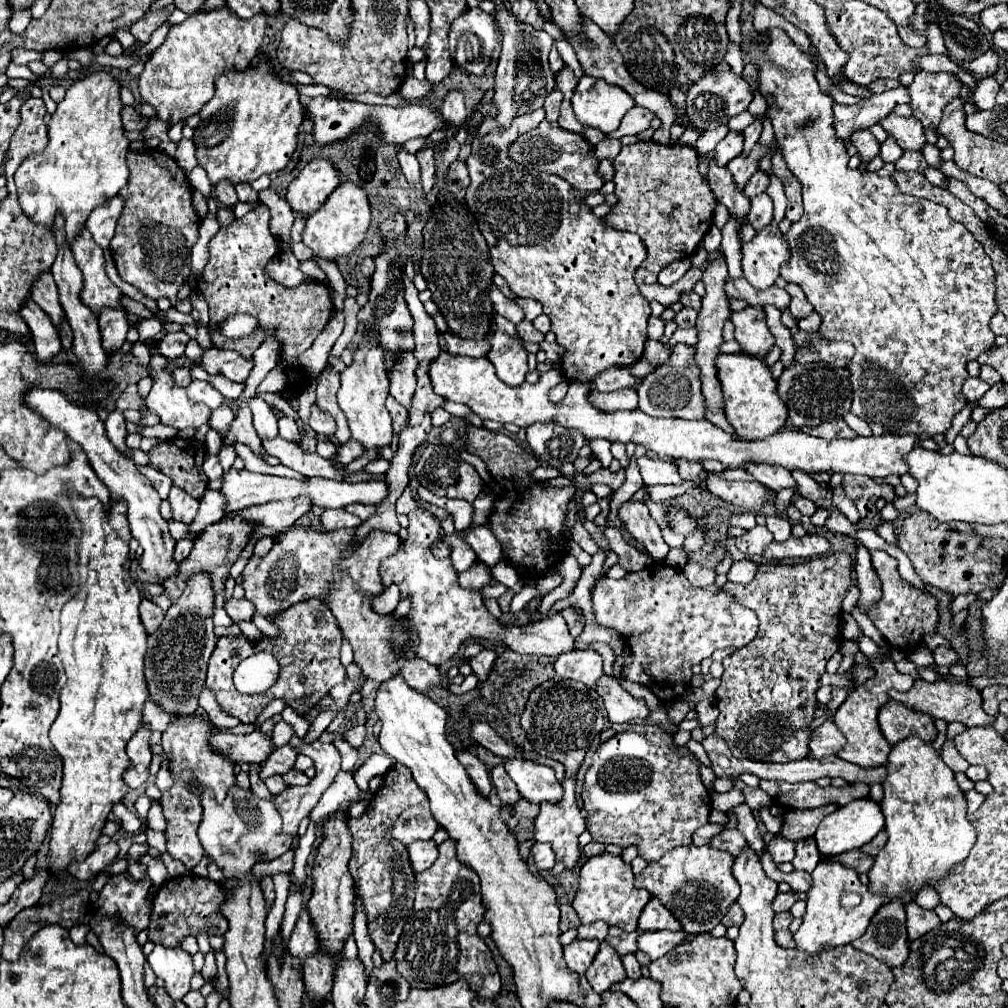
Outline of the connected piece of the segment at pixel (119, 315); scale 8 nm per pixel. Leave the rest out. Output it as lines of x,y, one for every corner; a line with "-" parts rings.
105,309
99,313
99,329
105,351
117,351
127,337
127,313
117,309

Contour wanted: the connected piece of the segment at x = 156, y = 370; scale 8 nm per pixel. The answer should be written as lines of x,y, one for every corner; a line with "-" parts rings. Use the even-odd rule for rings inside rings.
151,349
151,371
153,377
153,389
147,395
147,407
149,411
157,413
163,425
169,425
173,429
199,429
203,423
207,423
211,409
207,405
193,403
187,397
187,391
177,387
173,383
173,377
169,371
165,371
165,359

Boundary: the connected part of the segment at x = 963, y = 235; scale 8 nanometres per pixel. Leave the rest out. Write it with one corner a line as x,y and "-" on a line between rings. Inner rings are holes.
773,27
773,29
767,29
763,33
755,33
753,39
747,43
747,55
759,69
757,81
759,81
761,95
765,99
773,97
773,103
767,109
767,117
769,117
769,121
773,125
779,151
783,153
783,157
787,161
787,167
791,169
791,173
795,173
795,177
799,179
799,183
803,187
805,213
783,235
785,237
783,241
787,241
787,245
789,245
791,261
787,265
783,265
781,277
785,281
789,281
789,283
801,285
805,297
809,299
809,303
815,307
815,311
823,319
819,333
827,341
849,341
855,347
855,357
847,365
847,369
851,371
851,383
853,383
853,407
851,407
851,413
855,413
861,419
867,419
873,435
885,435
885,433
905,435
905,433
913,433
913,435
919,437
919,441
923,441
923,439
931,439
937,433
947,433
951,429
951,421
953,421
955,413
959,413
965,407
965,403
967,403
967,399
961,393
961,385
969,377
967,363
975,361
975,357
979,353
985,353
995,341
995,333
991,333
991,329
989,329
989,319
997,313
997,305
995,305
995,273
993,273
993,267
991,267
991,259
983,251
981,243
961,223
957,223
957,221
953,221
949,217
947,209
943,209
941,205
931,203
927,199
919,199
919,197
903,193
899,189
899,185
895,185
895,179
893,179
895,165
893,163
885,163
883,169
879,169
877,173
859,171
859,169
851,171
847,167
849,155
847,155
845,143
835,135
835,127
833,127
833,99
819,89
819,83
815,79
817,65
813,63
813,59
783,29
-
763,37
769,39
767,45
765,45

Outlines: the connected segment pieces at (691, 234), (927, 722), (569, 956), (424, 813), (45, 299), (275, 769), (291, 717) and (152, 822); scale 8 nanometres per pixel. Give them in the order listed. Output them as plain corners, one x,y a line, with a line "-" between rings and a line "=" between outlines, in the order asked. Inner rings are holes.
637,141
633,145
621,147
621,153
613,161
615,175
615,195
619,201
613,205
613,209
601,217
601,221
611,227
611,229
621,229
621,231
633,231
641,235
641,239
649,247
647,259
641,263
641,269
635,271
635,283
657,283
657,275
663,267
667,267
675,259
687,259
691,257
699,243
703,241
705,233
711,227
713,219
713,209
715,209
715,197
709,189
709,185
701,179
697,173
697,151
687,145
659,145
653,141
=
889,701
879,711
879,725
891,745
897,745
899,741
913,735
923,739
925,743
931,743
937,737
937,729
929,715
917,713
897,701
=
575,939
573,943
563,947
563,959
567,967
575,973
585,973
593,961
593,957
599,951
599,941
587,941
587,939
=
423,801
399,815
399,819
393,825
393,837
409,845
417,839
431,839
437,829
439,825
435,825
435,817
431,817
431,809
427,809
427,801
=
43,273
43,277
35,283
35,287
31,289
31,299
49,315
55,327
59,327
59,321
65,321
65,313
57,297
57,285
51,273
=
285,745
281,749
275,749
271,753
271,757
261,765
261,771
259,771
259,781
265,781
267,777
275,775
275,773
287,773
289,769
293,769
293,763
295,763
295,755
297,751
291,747
291,745
=
291,707
283,710
282,719
293,727
297,737
303,738
306,735
310,724
304,717
295,713
=
153,801
153,807
149,811
149,819
147,819
147,825
153,829
153,831
165,831
165,817
161,813
161,805

